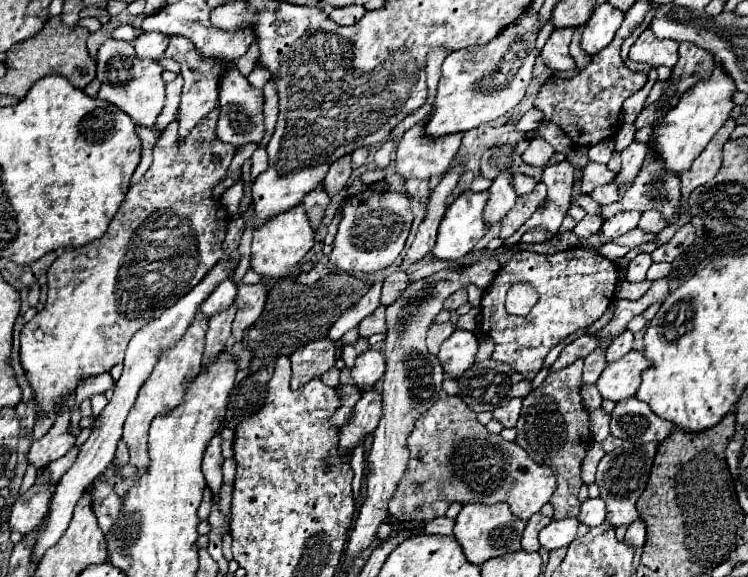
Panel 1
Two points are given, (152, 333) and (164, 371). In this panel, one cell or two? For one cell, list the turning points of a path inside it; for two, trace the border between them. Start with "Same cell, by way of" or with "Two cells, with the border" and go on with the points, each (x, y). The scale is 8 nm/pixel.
Two cells, with the border (121, 438), (128, 413), (136, 402), (140, 387), (152, 374), (159, 359), (159, 352), (179, 341), (192, 323)

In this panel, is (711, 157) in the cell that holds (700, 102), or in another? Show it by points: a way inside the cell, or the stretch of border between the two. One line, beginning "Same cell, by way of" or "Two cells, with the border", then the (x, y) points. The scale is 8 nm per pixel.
Two cells, with the border (679, 176), (692, 168), (694, 161), (702, 154), (702, 151), (708, 146), (714, 135), (718, 133), (720, 127), (730, 118)

